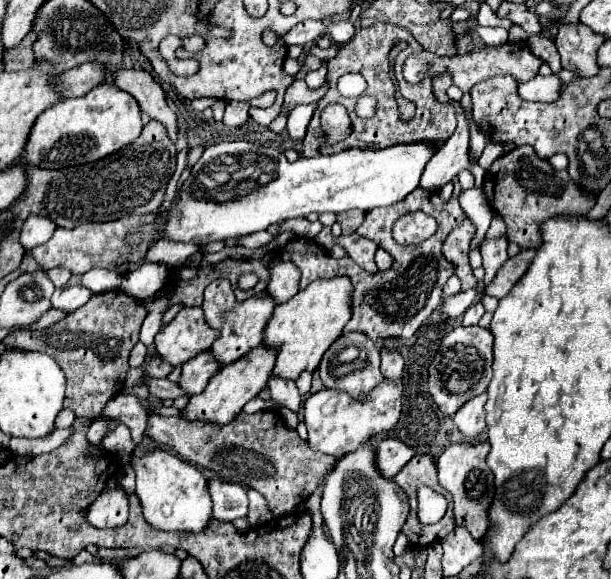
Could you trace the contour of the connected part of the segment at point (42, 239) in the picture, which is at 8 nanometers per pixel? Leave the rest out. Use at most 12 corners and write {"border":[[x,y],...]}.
{"border":[[30,215],[22,227],[24,249],[46,243],[56,225]]}

